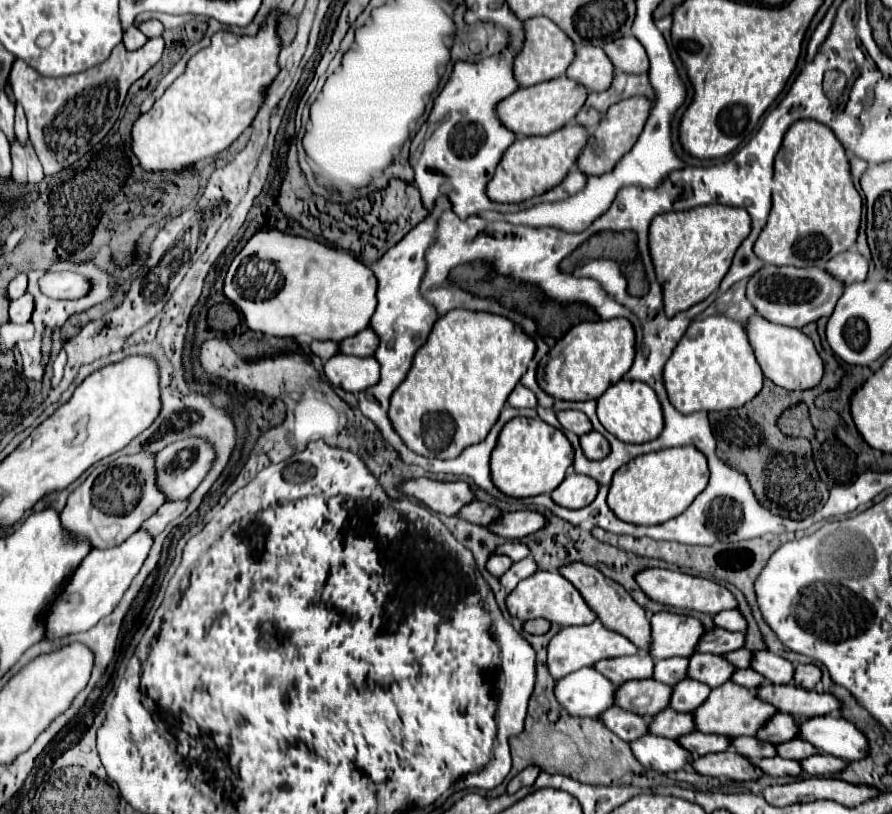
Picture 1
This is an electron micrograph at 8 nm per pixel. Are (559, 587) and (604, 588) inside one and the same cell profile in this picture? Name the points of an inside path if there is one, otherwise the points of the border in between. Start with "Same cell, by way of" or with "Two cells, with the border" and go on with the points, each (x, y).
Two cells, with the border (558, 570), (578, 589), (582, 599), (594, 611), (597, 618)

